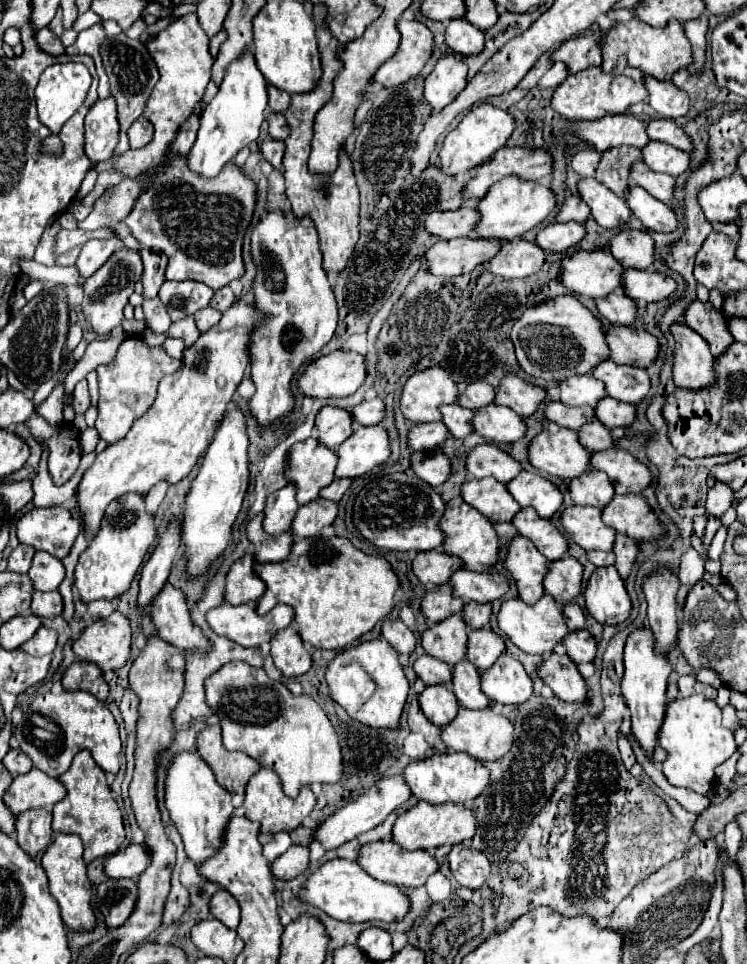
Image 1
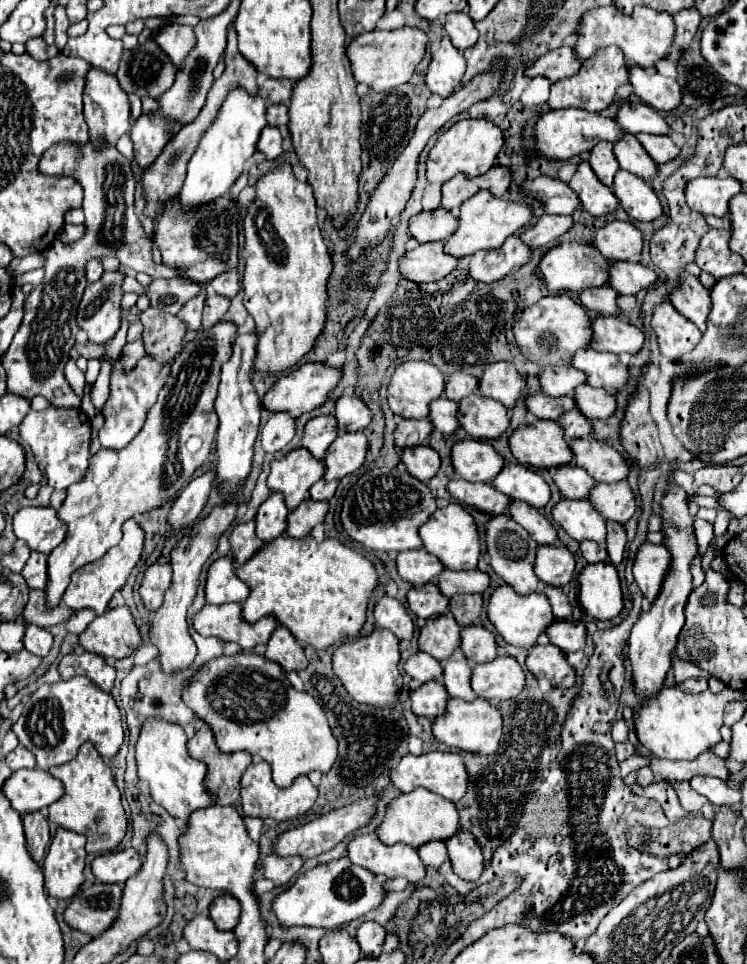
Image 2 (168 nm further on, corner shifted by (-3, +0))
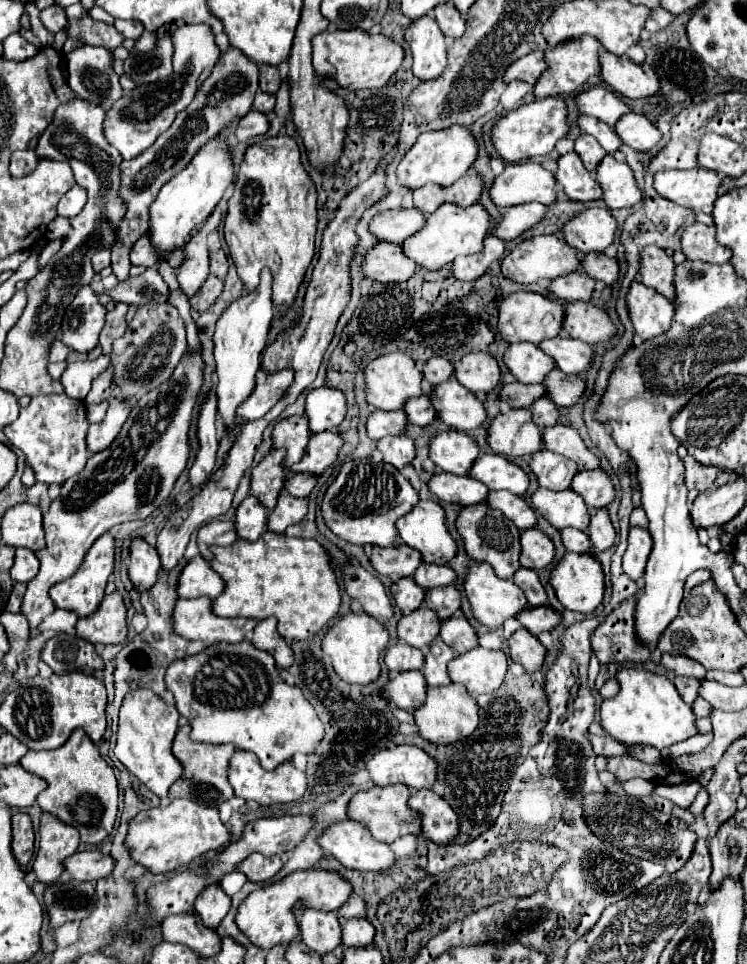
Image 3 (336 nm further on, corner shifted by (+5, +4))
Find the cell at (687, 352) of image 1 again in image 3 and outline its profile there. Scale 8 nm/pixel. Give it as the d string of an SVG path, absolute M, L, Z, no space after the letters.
M633 282L627 294L627 308L635 326L635 334L643 340L655 338L667 332L673 324L675 306L655 290L649 290L641 282Z

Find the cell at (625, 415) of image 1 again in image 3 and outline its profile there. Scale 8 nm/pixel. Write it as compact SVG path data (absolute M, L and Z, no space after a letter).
M553 370L553 374L549 374L549 378L545 380L545 386L549 390L549 398L559 408L569 408L575 406L585 394L585 382L587 382L585 374L567 376L561 370Z

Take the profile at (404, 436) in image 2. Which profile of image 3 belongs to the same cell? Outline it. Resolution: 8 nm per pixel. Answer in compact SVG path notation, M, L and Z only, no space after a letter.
M375 410L367 420L367 434L373 440L381 440L385 436L403 434L405 426L407 426L407 414L403 410L395 410L395 412Z

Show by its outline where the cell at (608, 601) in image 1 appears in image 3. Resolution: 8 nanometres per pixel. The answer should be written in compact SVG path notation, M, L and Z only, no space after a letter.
M593 552L567 554L553 568L551 584L567 610L593 614L603 602L605 576L601 562Z

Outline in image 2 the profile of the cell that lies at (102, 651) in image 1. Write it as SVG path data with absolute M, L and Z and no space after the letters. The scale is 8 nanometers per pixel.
M119 606L97 616L85 632L79 634L79 644L87 652L99 654L107 660L121 660L139 648L141 634L135 626L131 610L127 606Z

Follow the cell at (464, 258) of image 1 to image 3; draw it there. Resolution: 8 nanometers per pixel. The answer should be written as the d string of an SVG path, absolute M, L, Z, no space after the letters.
M379 242L373 250L367 252L363 274L367 278L379 280L379 282L405 282L409 280L417 270L417 264L413 264L411 258L405 256L401 244L393 242Z

